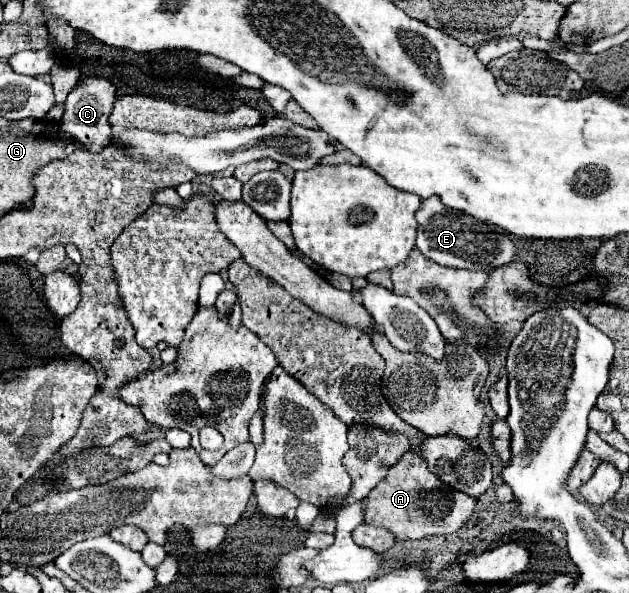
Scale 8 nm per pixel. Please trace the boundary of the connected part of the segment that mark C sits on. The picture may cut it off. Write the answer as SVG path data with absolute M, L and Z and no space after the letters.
M86 77L80 85L76 85L68 99L66 99L66 111L60 121L60 127L70 133L76 141L86 145L90 151L100 151L110 143L110 123L108 115L112 113L112 103L116 101L116 89L110 81L98 79L98 77Z

